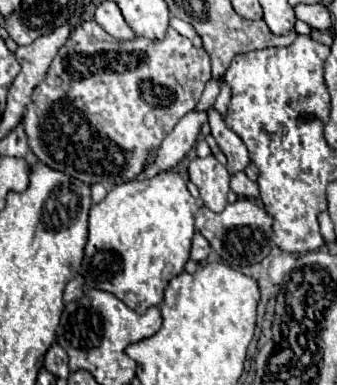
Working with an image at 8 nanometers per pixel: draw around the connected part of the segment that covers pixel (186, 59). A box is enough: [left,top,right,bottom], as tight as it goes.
[22,21,210,187]

